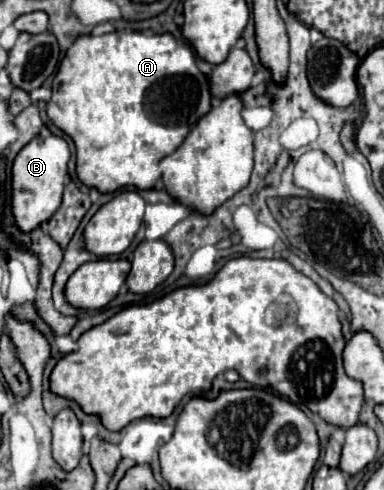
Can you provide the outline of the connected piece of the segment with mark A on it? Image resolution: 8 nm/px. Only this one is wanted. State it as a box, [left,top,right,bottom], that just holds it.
[47,32,211,194]

